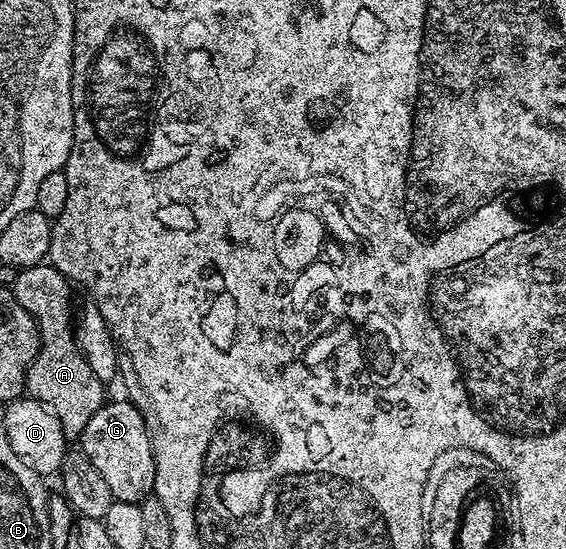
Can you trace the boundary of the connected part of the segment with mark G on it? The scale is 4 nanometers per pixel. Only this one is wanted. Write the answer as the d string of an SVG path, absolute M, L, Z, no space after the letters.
M109 399L86 422L78 441L79 447L94 462L98 474L106 478L110 485L113 501L121 500L131 504L140 504L149 499L156 491L156 450L154 439L148 433L148 424L144 416L128 400Z

